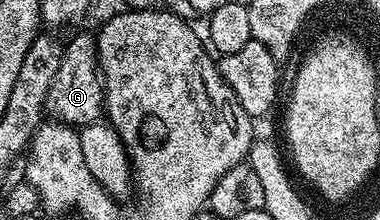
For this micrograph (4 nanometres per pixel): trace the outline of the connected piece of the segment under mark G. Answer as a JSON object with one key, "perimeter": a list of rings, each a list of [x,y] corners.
{"perimeter":[[[78,33],[69,42],[65,42],[62,51],[62,66],[56,71],[56,79],[52,79],[52,87],[48,91],[45,112],[53,120],[63,125],[85,127],[95,124],[103,116],[106,90],[102,88],[102,75],[98,63],[98,42],[95,34]]]}

